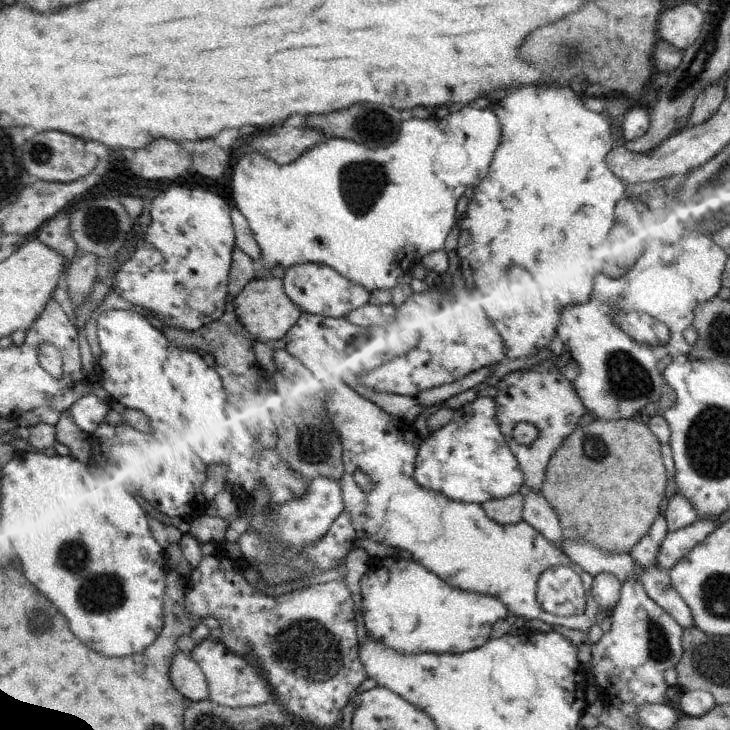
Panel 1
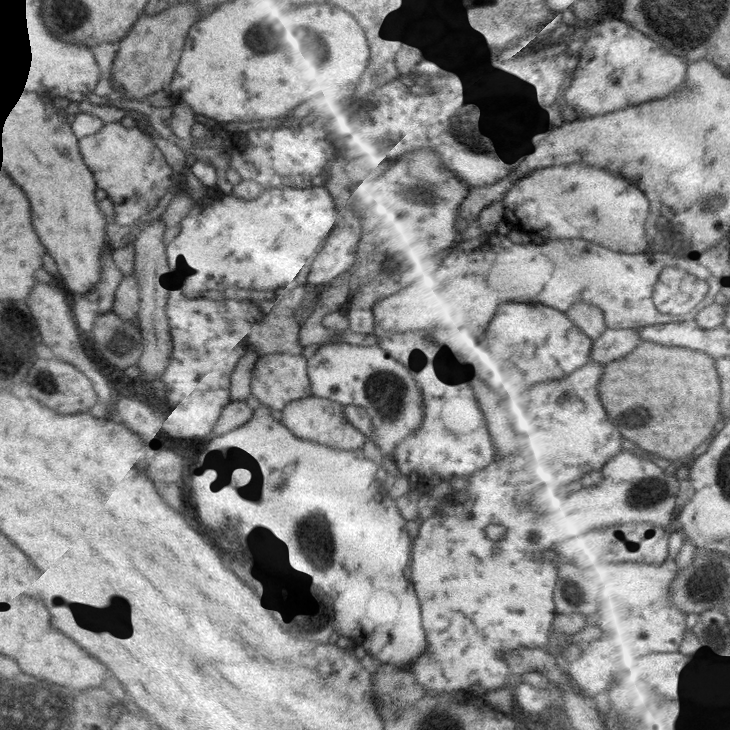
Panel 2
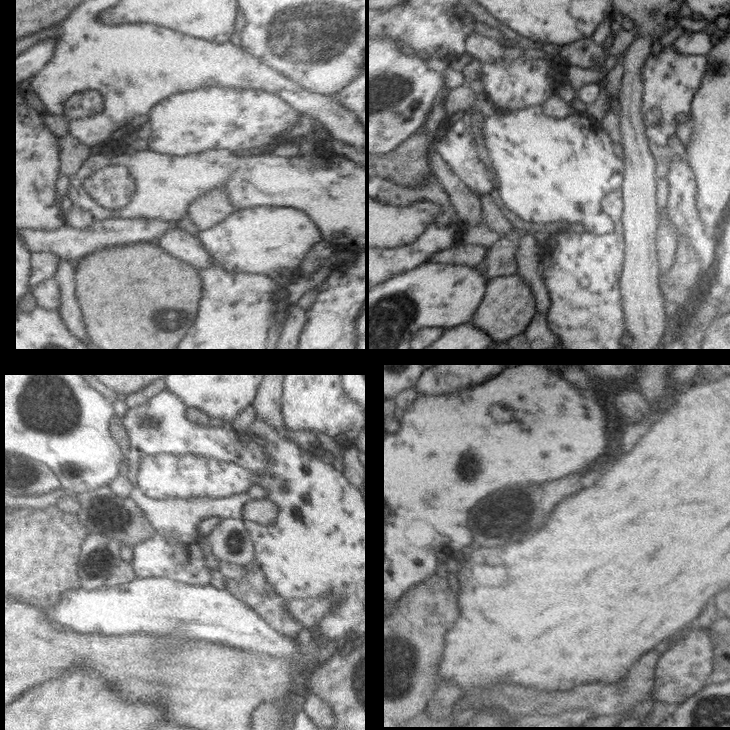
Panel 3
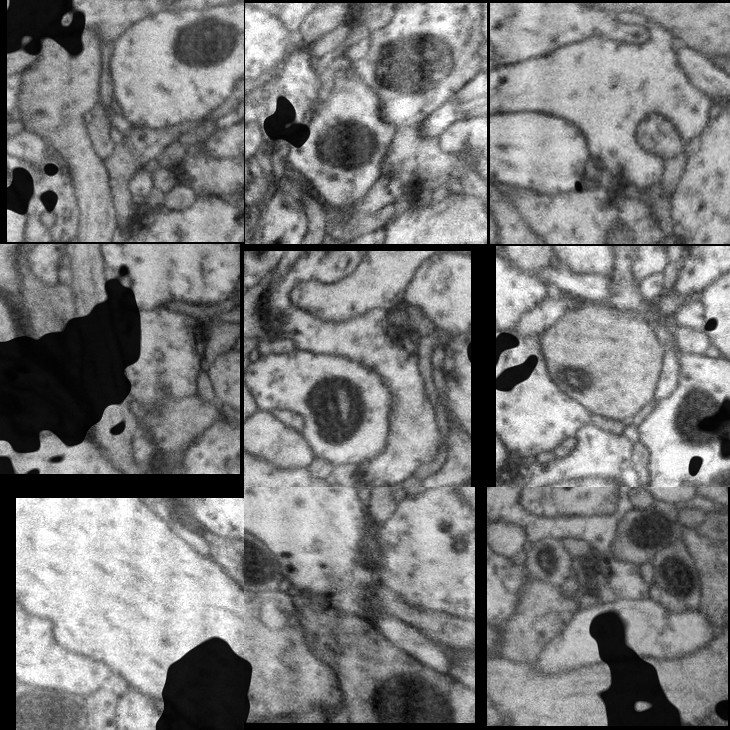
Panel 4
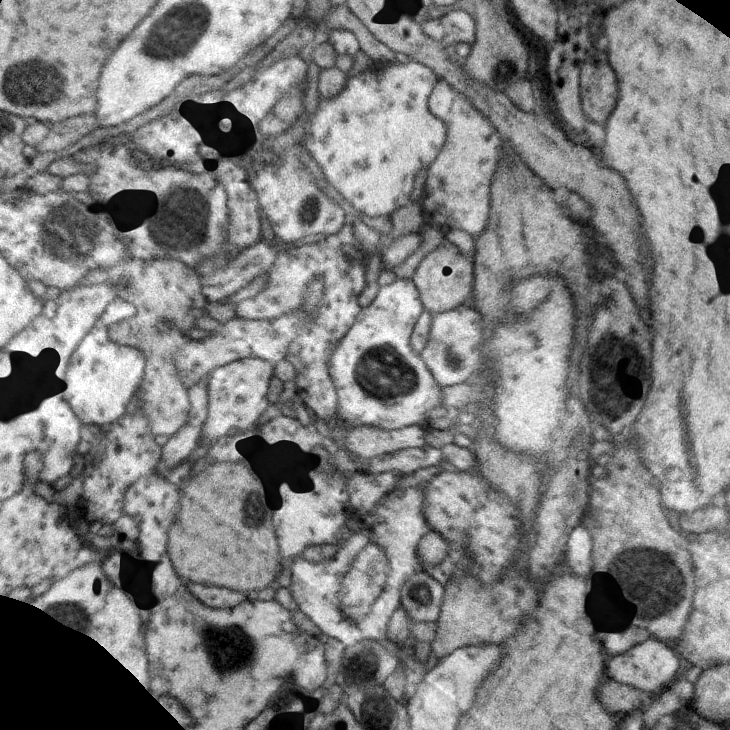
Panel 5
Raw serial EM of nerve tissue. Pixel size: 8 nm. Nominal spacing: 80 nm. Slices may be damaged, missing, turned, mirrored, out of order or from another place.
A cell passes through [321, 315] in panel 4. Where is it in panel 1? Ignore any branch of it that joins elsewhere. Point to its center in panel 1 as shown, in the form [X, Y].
[468, 550]

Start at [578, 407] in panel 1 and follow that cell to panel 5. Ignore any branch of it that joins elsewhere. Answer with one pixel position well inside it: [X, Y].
[312, 502]

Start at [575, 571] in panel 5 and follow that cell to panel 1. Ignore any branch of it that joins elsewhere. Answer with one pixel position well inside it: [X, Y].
[371, 218]

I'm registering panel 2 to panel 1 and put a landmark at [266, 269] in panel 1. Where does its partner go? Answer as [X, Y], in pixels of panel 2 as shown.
[261, 405]

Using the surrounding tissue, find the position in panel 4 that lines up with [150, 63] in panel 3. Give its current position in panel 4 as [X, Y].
[585, 82]

